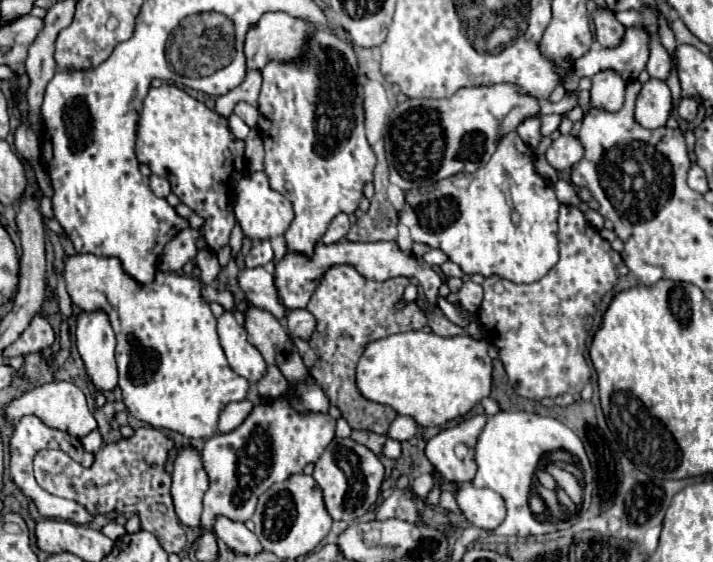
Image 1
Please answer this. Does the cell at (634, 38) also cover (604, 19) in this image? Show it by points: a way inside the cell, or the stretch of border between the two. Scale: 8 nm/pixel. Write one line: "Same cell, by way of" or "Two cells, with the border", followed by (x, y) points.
Two cells, with the border (598, 47), (613, 48), (619, 46), (620, 42), (622, 42), (622, 40), (624, 39), (624, 34), (626, 33), (627, 29)

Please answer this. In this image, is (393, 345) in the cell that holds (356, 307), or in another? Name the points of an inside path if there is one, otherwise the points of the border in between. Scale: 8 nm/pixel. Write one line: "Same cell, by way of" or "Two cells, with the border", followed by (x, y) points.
Two cells, with the border (357, 386), (357, 363), (360, 361), (361, 355), (369, 343), (387, 338), (392, 334), (412, 330), (423, 330), (426, 332), (430, 330)

